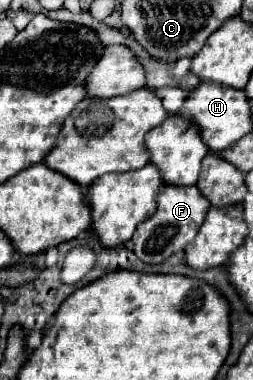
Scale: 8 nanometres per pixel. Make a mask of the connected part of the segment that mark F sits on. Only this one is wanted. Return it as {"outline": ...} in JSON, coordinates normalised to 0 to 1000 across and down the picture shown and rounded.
{"outline":[[[648,489],[648,500],[632,500],[617,526],[625,526],[617,563],[569,579],[522,621],[530,663],[577,695],[632,695],[680,668],[727,658],[727,647],[775,626],[775,611],[791,605],[791,589],[806,589],[806,568],[830,553],[830,532],[775,489],[743,489],[743,495]]]}

